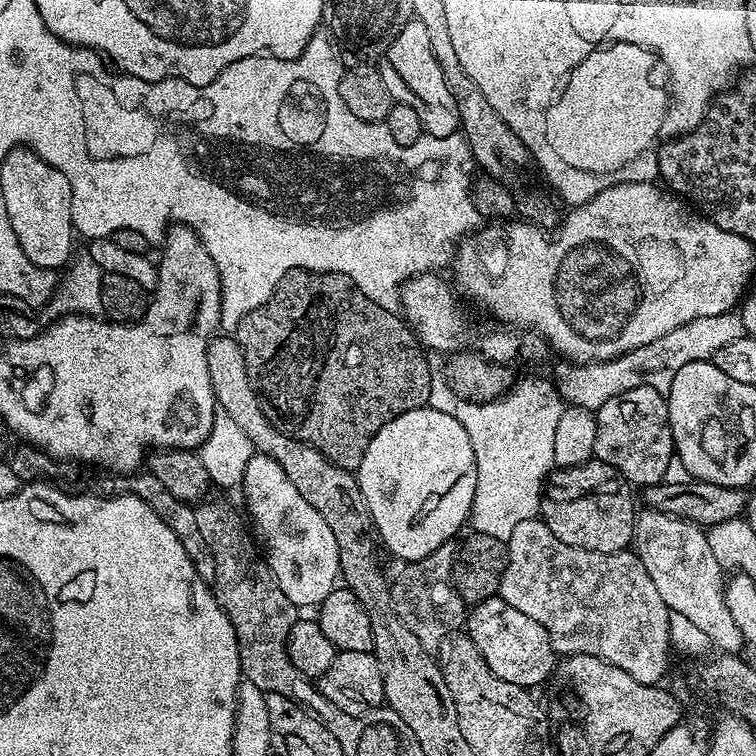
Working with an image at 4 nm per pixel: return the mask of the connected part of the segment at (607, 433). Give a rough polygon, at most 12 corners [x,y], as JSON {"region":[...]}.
{"region":[[638,386],[595,413],[595,459],[633,486],[674,464],[665,393]]}

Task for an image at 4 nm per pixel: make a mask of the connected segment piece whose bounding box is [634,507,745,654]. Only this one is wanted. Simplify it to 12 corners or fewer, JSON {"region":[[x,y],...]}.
{"region":[[645,507],[634,551],[668,608],[736,654],[725,569],[701,525]]}

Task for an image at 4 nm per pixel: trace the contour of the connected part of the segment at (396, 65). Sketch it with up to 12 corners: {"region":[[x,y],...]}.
{"region":[[402,26],[378,64],[429,136],[455,136],[458,102],[426,26]]}

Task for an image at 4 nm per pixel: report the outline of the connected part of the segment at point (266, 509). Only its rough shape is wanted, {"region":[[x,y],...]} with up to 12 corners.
{"region":[[259,454],[244,500],[282,594],[337,587],[338,542],[286,470]]}

